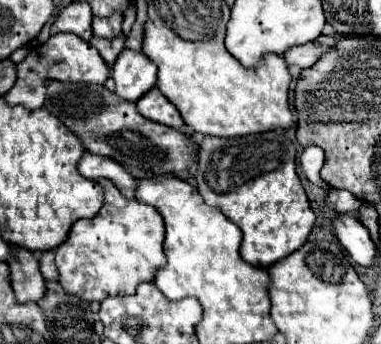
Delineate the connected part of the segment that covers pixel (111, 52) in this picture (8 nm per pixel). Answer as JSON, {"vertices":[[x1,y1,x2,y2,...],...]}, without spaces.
{"vertices":[[123,35,115,37,115,39,99,39,99,37,91,37,89,41,93,47,99,49,101,57,105,59,105,63,111,67,117,59,117,55,123,51]]}

